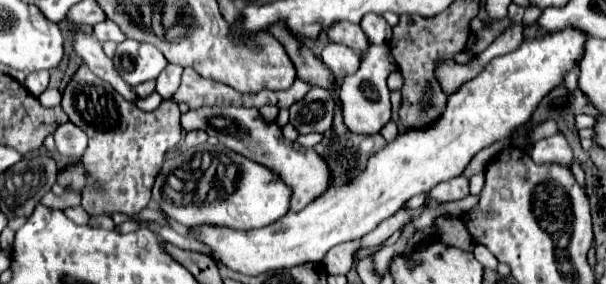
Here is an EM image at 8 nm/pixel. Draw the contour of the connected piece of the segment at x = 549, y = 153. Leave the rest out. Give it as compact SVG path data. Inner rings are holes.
M554 134L554 136L542 138L528 152L530 152L530 156L534 158L536 164L560 162L568 168L572 164L572 148L570 148L570 142L566 140L564 134Z

